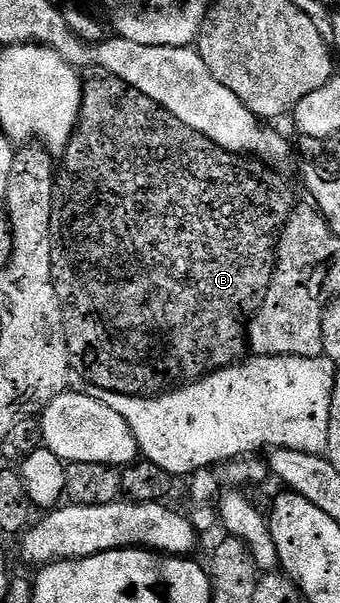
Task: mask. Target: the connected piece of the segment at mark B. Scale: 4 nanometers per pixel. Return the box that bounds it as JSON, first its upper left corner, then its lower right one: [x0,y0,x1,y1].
[51,71,297,397]

